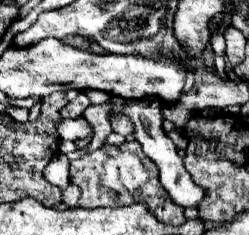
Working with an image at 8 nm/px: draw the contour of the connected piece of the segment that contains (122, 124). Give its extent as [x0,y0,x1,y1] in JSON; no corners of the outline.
[108,112,132,136]

